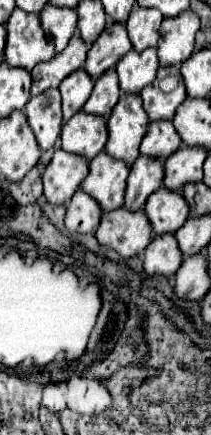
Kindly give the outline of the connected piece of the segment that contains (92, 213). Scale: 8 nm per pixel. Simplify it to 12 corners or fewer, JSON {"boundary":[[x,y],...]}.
{"boundary":[[78,188],[66,212],[72,234],[94,232],[100,204]]}

